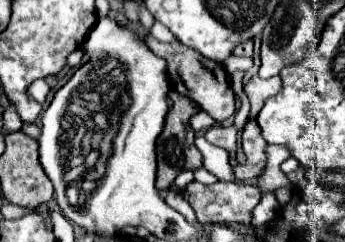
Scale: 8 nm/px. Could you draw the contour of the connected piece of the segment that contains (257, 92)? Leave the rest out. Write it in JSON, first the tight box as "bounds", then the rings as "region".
{"bounds":[244,76,282,120],"region":[[[254,76],[246,86],[244,86],[244,94],[250,100],[250,118],[248,120],[256,120],[256,112],[264,106],[264,100],[274,96],[282,86],[280,76],[272,76],[268,80],[262,80],[258,76]]]}

